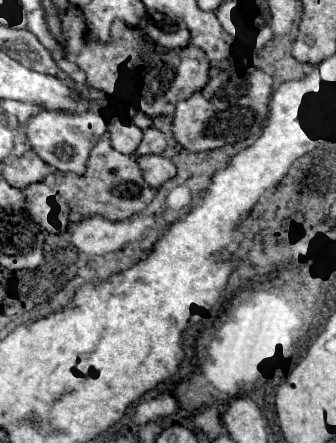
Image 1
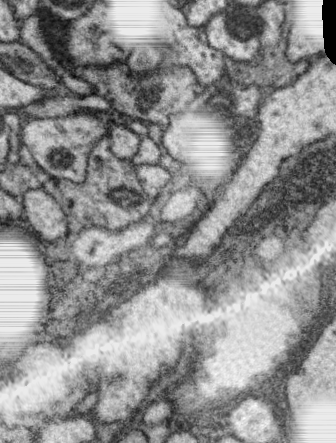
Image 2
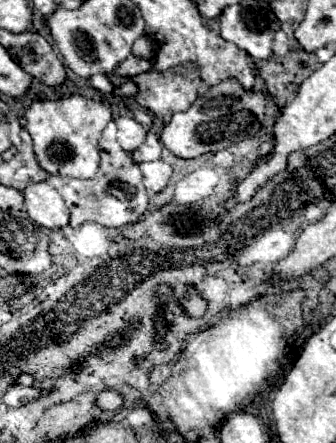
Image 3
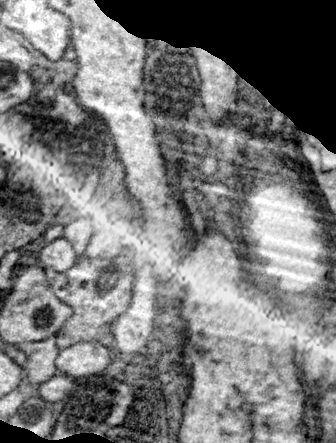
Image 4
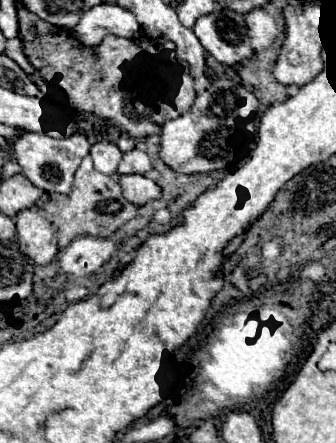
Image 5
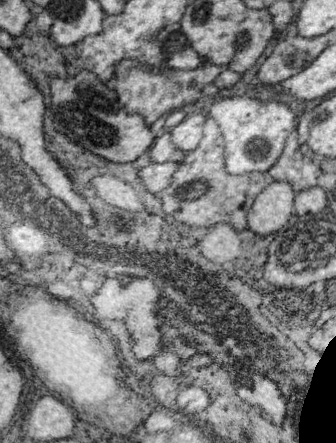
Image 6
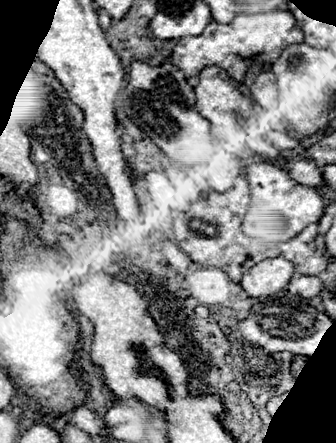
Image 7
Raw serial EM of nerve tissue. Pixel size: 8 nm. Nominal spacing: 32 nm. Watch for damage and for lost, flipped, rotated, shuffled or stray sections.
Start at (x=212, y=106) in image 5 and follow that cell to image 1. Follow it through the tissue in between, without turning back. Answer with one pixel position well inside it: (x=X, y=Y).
(x=234, y=107)

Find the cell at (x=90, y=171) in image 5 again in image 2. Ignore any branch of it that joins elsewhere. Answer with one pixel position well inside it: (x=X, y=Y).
(x=113, y=196)

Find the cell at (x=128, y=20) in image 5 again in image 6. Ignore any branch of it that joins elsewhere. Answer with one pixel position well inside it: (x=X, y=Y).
(x=225, y=32)

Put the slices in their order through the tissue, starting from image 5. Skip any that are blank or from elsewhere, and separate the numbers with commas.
5, 1, 4, 2, 7, 6, 3

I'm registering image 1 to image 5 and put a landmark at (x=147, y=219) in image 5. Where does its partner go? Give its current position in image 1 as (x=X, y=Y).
(x=164, y=202)

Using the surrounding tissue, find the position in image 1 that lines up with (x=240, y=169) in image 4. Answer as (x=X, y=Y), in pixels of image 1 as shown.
(x=287, y=271)

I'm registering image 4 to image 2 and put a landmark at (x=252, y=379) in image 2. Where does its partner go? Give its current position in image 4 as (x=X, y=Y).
(x=322, y=260)

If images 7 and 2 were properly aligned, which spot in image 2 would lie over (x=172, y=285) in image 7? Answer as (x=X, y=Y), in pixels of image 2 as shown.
(x=128, y=263)

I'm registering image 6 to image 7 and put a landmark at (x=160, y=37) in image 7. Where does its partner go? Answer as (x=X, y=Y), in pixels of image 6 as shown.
(x=65, y=43)

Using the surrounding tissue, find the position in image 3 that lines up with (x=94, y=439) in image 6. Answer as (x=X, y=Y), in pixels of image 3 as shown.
(x=202, y=438)

